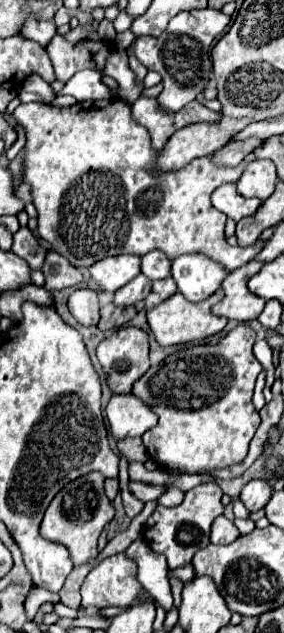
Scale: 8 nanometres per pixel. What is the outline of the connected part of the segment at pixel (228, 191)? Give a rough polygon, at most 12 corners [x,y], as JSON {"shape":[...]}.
{"shape":[[233,183],[213,191],[213,205],[241,221],[251,217],[259,199],[245,199]]}

